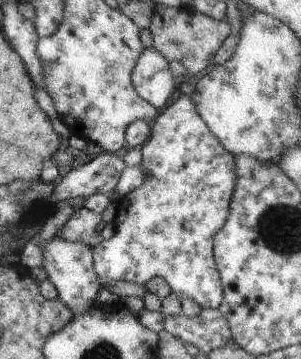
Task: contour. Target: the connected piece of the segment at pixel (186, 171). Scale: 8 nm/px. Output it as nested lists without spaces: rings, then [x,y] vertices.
[[[179,82],[179,88],[181,94],[172,104],[167,105],[163,112],[157,115],[153,121],[151,131],[149,132],[149,137],[145,140],[144,144],[140,146],[141,161],[139,165],[145,170],[146,178],[138,188],[127,192],[123,198],[116,201],[117,209],[112,220],[113,236],[107,240],[97,242],[91,248],[93,269],[102,287],[106,286],[107,282],[117,280],[130,281],[144,285],[149,278],[160,277],[168,284],[171,290],[170,294],[177,297],[180,302],[183,298],[187,298],[199,304],[202,309],[217,309],[218,305],[222,302],[222,287],[220,284],[220,275],[215,265],[215,258],[213,257],[212,237],[220,230],[220,227],[224,224],[228,216],[229,202],[235,185],[235,162],[233,155],[218,142],[216,136],[211,133],[211,130],[206,126],[204,120],[202,120],[200,115],[196,112],[194,103],[191,101],[191,94],[194,92],[195,86],[189,83]]]

